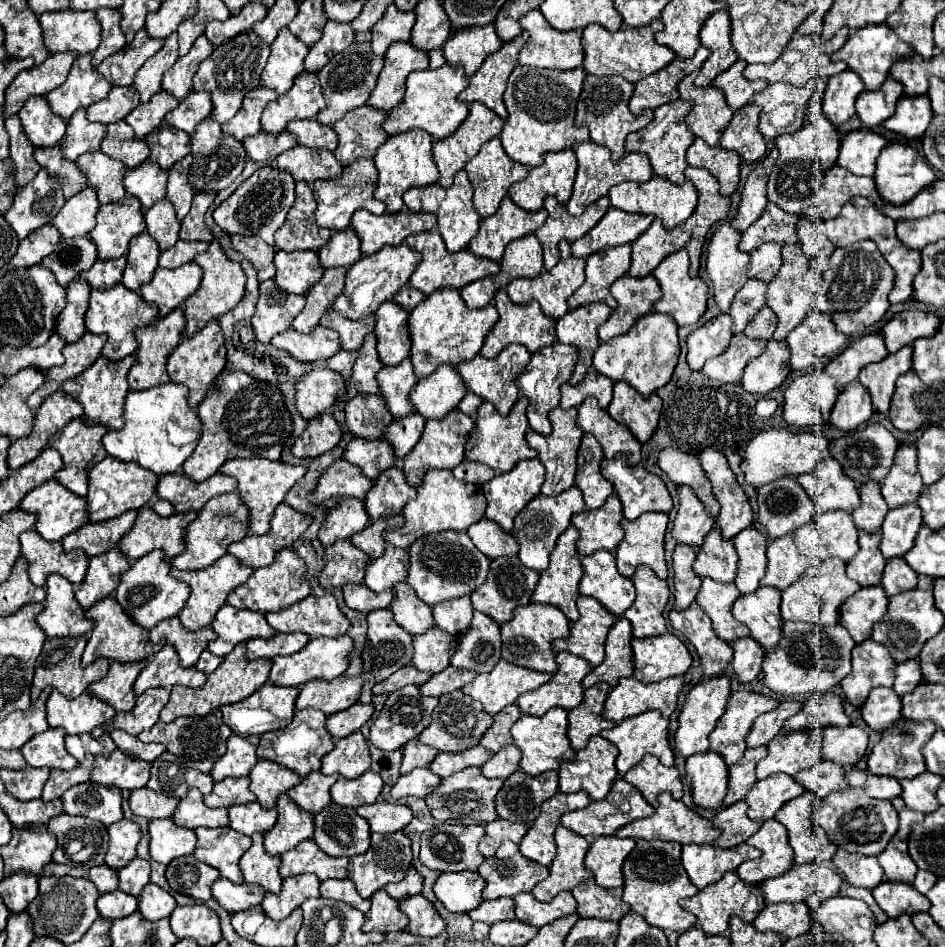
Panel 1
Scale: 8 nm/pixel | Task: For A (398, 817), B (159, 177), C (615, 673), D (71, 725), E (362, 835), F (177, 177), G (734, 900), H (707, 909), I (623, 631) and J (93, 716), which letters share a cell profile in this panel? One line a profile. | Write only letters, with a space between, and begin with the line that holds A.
A
B
C I
D J
E
F
G H

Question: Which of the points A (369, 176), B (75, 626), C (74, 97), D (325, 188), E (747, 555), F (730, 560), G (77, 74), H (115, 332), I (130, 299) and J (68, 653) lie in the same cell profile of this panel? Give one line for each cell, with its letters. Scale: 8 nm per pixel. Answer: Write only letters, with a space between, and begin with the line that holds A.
A D
B
C G
E
F
H I
J

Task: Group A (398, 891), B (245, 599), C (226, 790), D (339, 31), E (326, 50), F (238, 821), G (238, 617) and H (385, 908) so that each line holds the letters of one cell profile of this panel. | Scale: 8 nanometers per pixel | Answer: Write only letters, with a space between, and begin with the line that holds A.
A
B
C
D E
F
G
H

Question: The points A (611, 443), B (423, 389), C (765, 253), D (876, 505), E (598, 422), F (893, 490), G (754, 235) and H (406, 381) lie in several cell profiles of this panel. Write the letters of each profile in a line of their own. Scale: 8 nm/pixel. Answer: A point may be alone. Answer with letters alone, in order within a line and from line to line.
A E
B
C
D
F
G
H

